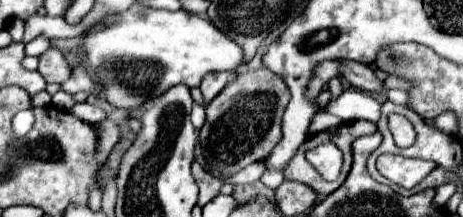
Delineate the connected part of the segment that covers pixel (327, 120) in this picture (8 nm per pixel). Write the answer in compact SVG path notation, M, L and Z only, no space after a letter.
M318 112L316 116L314 116L314 120L312 120L312 124L308 126L308 136L312 136L312 134L316 134L318 130L332 130L332 128L336 128L336 118L332 116L332 114L326 114L326 112Z

